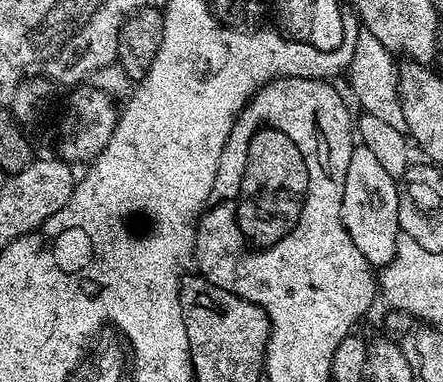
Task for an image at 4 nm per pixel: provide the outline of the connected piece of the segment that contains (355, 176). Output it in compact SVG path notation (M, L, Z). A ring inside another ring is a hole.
M363 146L354 147L351 154L351 162L347 162L347 178L343 182L343 202L341 203L341 221L359 254L367 258L371 266L384 266L393 261L395 246L399 235L399 198L402 193L399 191L398 181L379 163L379 158L371 154Z

